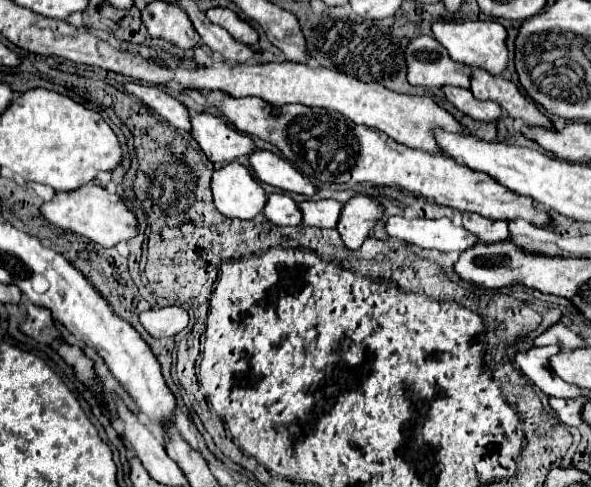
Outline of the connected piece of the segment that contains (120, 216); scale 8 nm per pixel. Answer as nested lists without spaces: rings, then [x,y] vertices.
[[[87,184],[75,192],[57,192],[51,202],[41,206],[41,212],[51,224],[81,234],[103,248],[113,248],[115,244],[127,242],[139,234],[137,216],[127,208],[127,204],[117,194],[111,194],[97,184]]]

